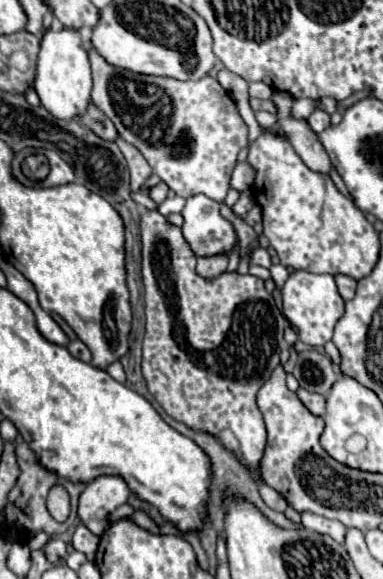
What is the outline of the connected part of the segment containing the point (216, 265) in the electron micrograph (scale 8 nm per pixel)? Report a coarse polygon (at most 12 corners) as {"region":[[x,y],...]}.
{"region":[[228,253],[200,257],[196,271],[216,277],[226,271]]}

